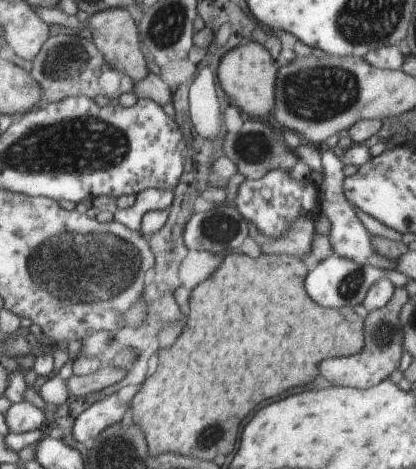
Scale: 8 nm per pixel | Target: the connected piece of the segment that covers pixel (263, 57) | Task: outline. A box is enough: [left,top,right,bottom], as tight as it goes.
[218,42,277,117]

